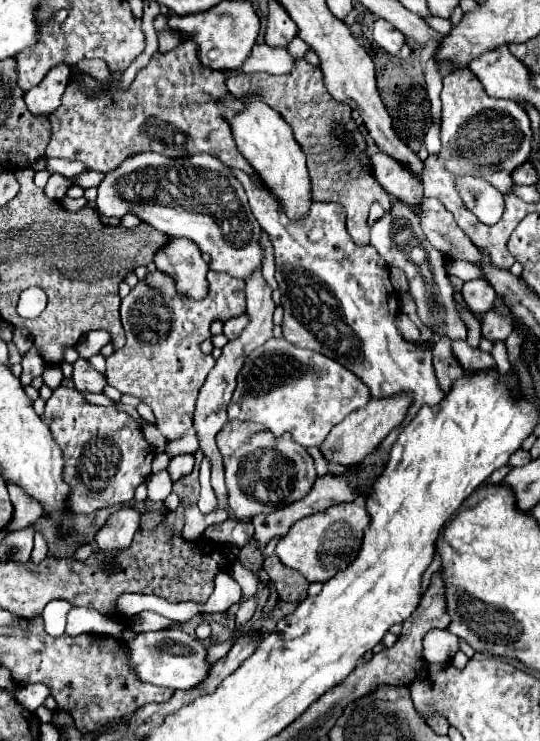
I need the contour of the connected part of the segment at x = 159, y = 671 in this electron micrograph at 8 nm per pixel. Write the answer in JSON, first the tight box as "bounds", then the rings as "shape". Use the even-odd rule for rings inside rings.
{"bounds":[127,627,211,689],"shape":[[[177,627],[149,633],[149,645],[127,643],[127,651],[129,665],[137,673],[137,677],[145,683],[159,687],[193,689],[201,685],[201,681],[205,681],[211,669],[211,663],[207,661],[207,647]]]}

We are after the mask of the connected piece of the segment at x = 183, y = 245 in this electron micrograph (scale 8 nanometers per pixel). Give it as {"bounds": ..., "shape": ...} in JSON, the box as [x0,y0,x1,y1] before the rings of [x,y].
{"bounds":[153,237,207,299],"shape":[[[169,237],[169,245],[153,259],[157,269],[169,273],[177,281],[177,289],[193,299],[203,299],[207,293],[205,273],[207,263],[201,257],[199,247],[189,239]]]}

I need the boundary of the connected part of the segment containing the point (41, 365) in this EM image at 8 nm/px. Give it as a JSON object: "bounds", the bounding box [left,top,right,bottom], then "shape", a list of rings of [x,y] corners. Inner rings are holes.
{"bounds":[21,347,45,385],"shape":[[[31,347],[25,355],[23,355],[23,375],[21,375],[21,385],[29,385],[33,381],[33,377],[39,377],[45,369],[45,361],[39,357],[37,349]]]}

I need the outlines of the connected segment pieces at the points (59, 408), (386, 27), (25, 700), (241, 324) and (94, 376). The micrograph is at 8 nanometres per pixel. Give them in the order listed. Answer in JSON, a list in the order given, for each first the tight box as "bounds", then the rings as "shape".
[{"bounds":[43,387,155,513],"shape":[[[59,387],[45,403],[43,421],[65,455],[63,477],[73,489],[69,497],[73,513],[95,513],[103,507],[129,503],[135,489],[151,475],[155,451],[151,451],[137,421],[117,407],[91,405],[77,389]]]},{"bounds":[373,19,405,56],"shape":[[[377,19],[375,21],[375,25],[373,25],[373,39],[387,51],[387,53],[391,53],[392,56],[397,55],[399,53],[399,49],[403,47],[403,43],[405,43],[405,35],[399,31],[399,29],[395,29],[389,21],[385,21],[385,19]]]},{"bounds":[15,685,49,711],"shape":[[[25,685],[15,689],[17,703],[29,711],[35,711],[39,705],[43,705],[47,695],[49,695],[49,689],[45,685]]]},{"bounds":[223,313,249,339],"shape":[[[245,313],[239,315],[239,317],[233,317],[233,319],[225,321],[225,325],[223,325],[223,333],[227,335],[227,339],[235,339],[235,337],[241,335],[241,331],[245,329],[247,323],[249,323],[249,317],[245,317]]]},{"bounds":[73,359,107,393],"shape":[[[77,359],[73,363],[73,381],[79,391],[89,391],[89,393],[101,393],[103,387],[107,385],[105,375],[97,373],[85,359]]]}]

